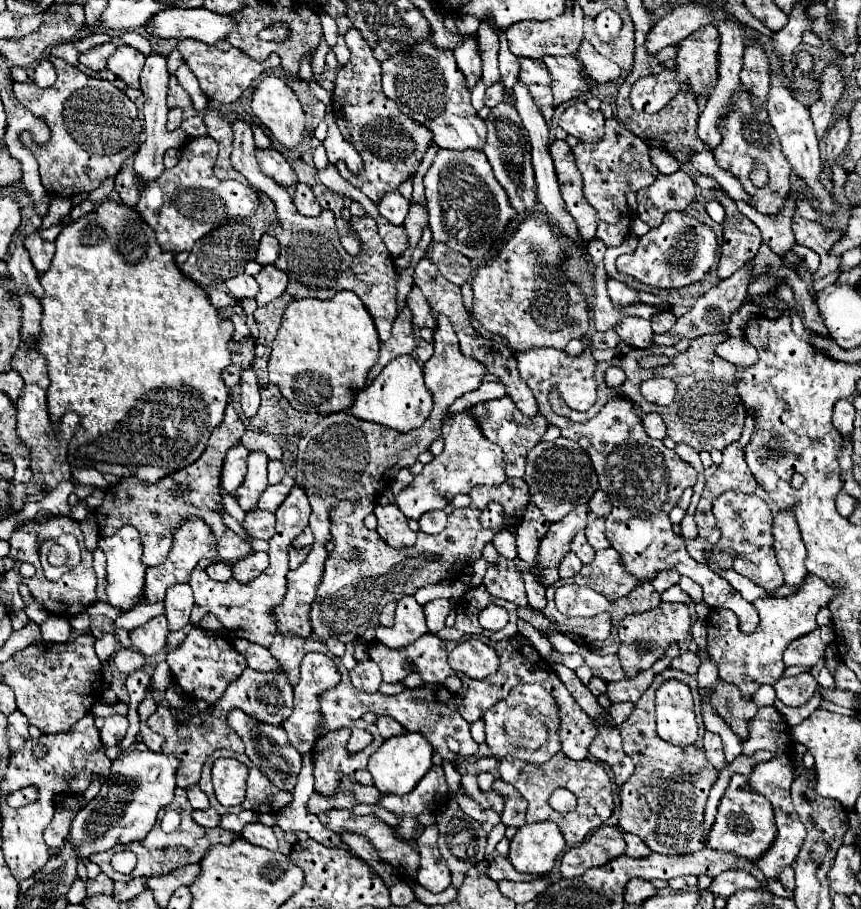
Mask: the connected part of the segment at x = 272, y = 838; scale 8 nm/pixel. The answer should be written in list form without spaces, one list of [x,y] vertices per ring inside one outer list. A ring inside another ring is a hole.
[[[258,821],[254,823],[248,823],[244,829],[242,829],[242,837],[254,845],[260,845],[260,847],[266,847],[270,851],[276,851],[278,849],[278,841],[276,841],[276,835],[272,831],[272,827],[266,827]]]

